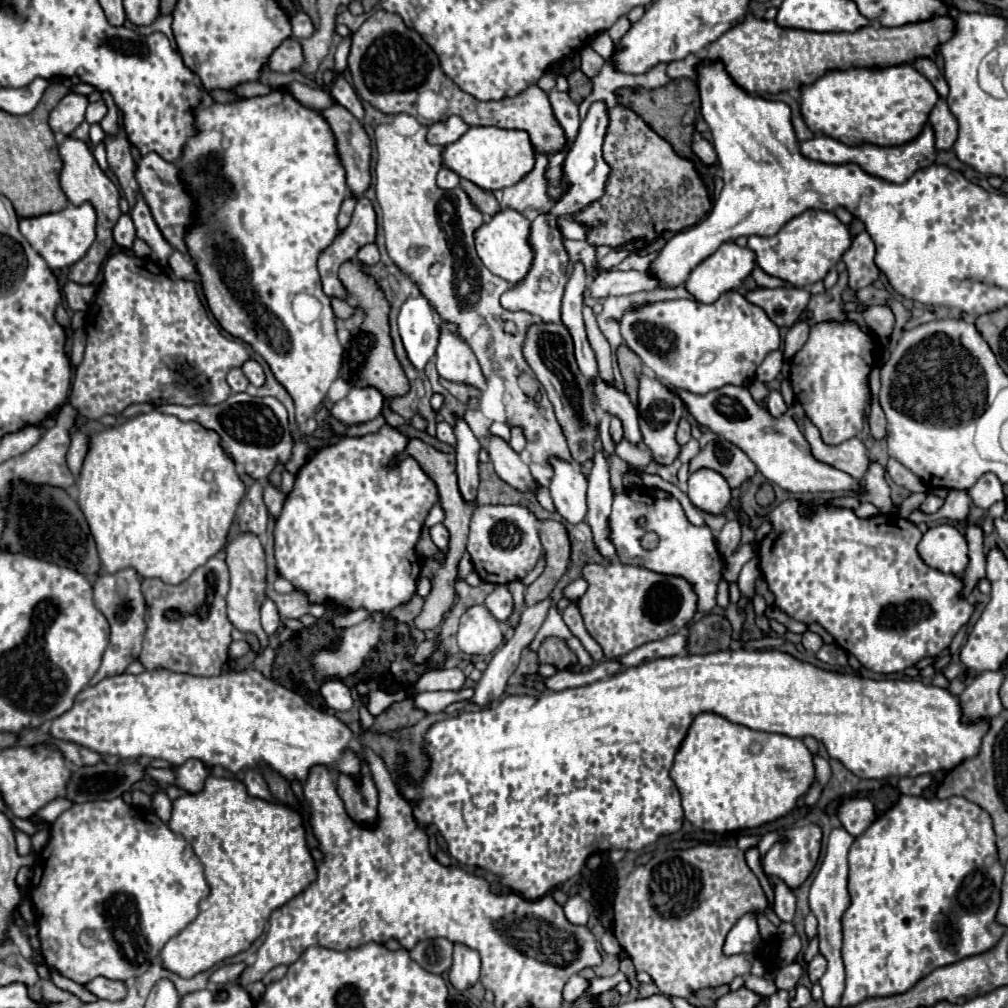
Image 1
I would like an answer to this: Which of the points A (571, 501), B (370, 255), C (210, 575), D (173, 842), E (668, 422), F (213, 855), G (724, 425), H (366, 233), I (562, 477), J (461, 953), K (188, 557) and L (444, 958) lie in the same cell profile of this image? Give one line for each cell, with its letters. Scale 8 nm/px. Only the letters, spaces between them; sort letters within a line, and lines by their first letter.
A I
B
C
D
E
F
G
H
J
K
L

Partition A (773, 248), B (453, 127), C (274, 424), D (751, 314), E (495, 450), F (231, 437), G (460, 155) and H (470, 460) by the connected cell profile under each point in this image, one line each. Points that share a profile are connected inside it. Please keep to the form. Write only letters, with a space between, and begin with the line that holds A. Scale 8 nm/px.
A
B
C F
D
E
G
H

